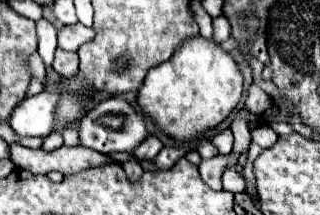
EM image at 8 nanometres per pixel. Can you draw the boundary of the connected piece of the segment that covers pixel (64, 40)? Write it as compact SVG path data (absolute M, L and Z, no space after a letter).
M81 23L71 25L71 27L63 27L59 31L59 47L65 51L77 51L83 43L91 41L93 35L95 35L95 31L81 25Z

